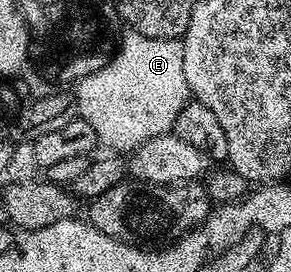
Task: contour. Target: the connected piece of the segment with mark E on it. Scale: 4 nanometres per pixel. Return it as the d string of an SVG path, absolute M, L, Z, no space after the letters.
M128 29L109 64L85 76L73 93L78 117L93 124L93 132L111 149L108 151L133 151L153 136L172 133L181 108L192 97L185 80L183 43L178 38L154 38Z

